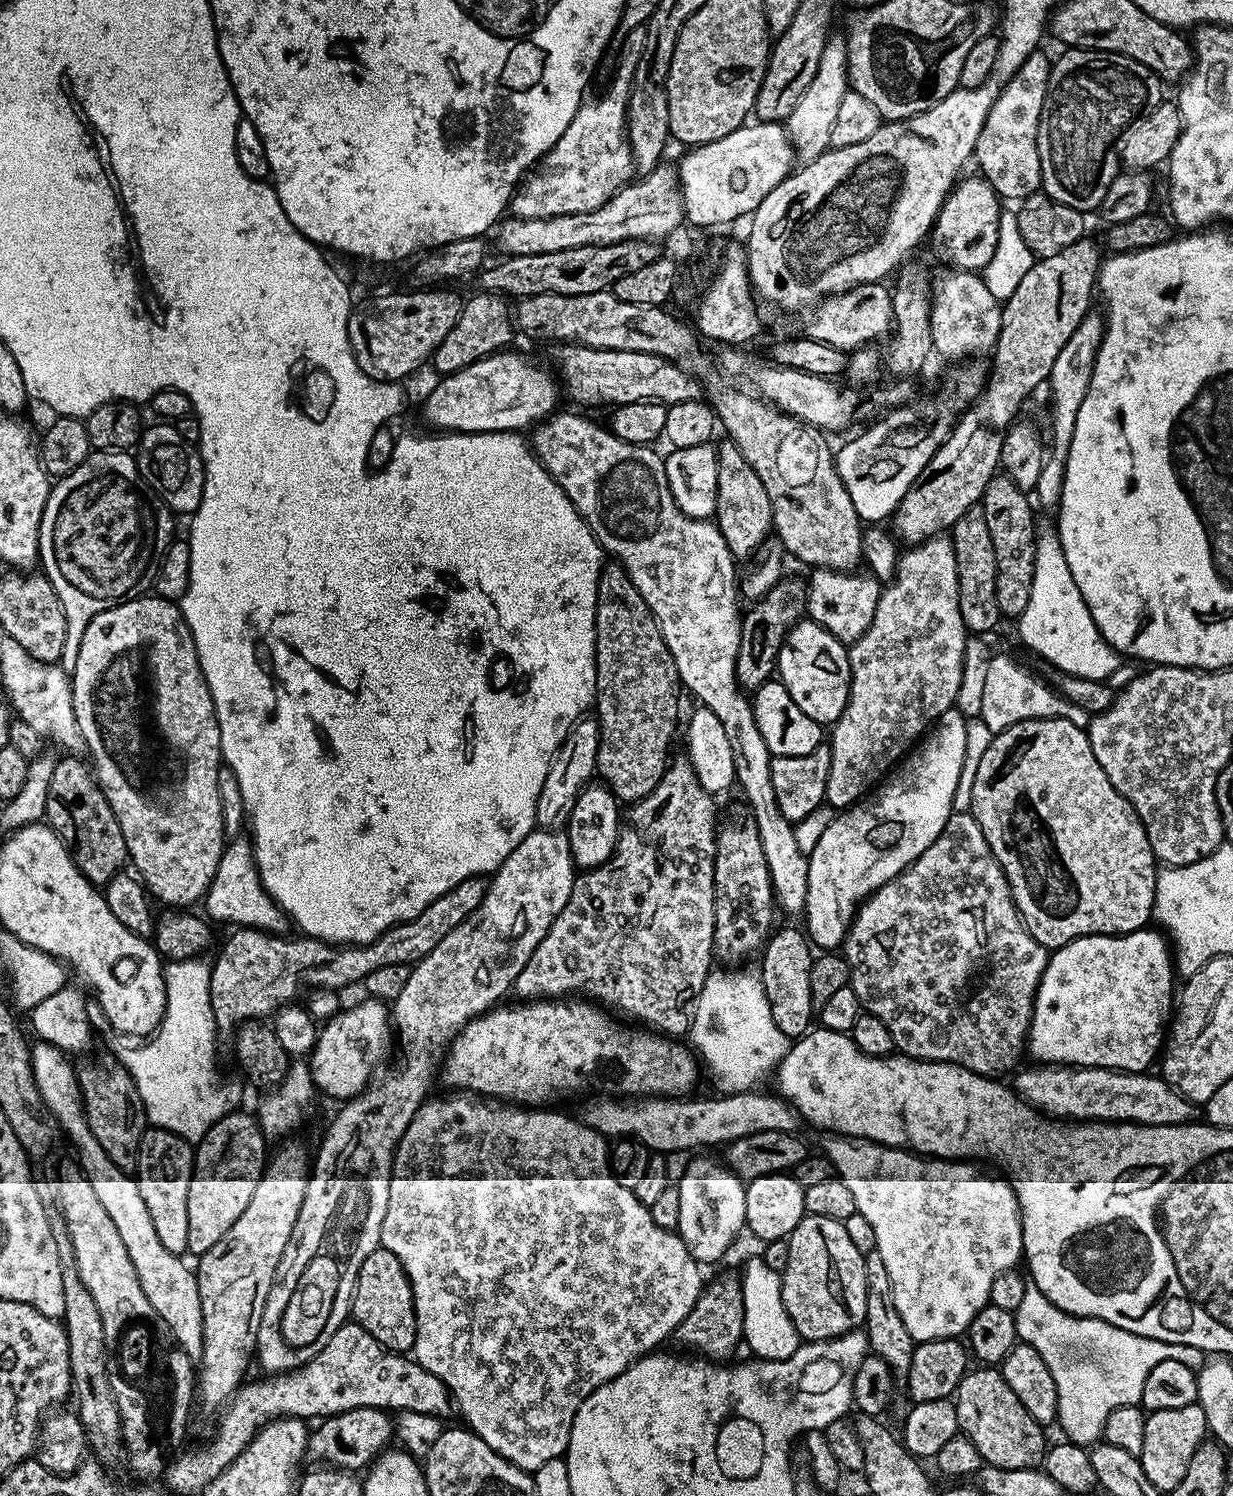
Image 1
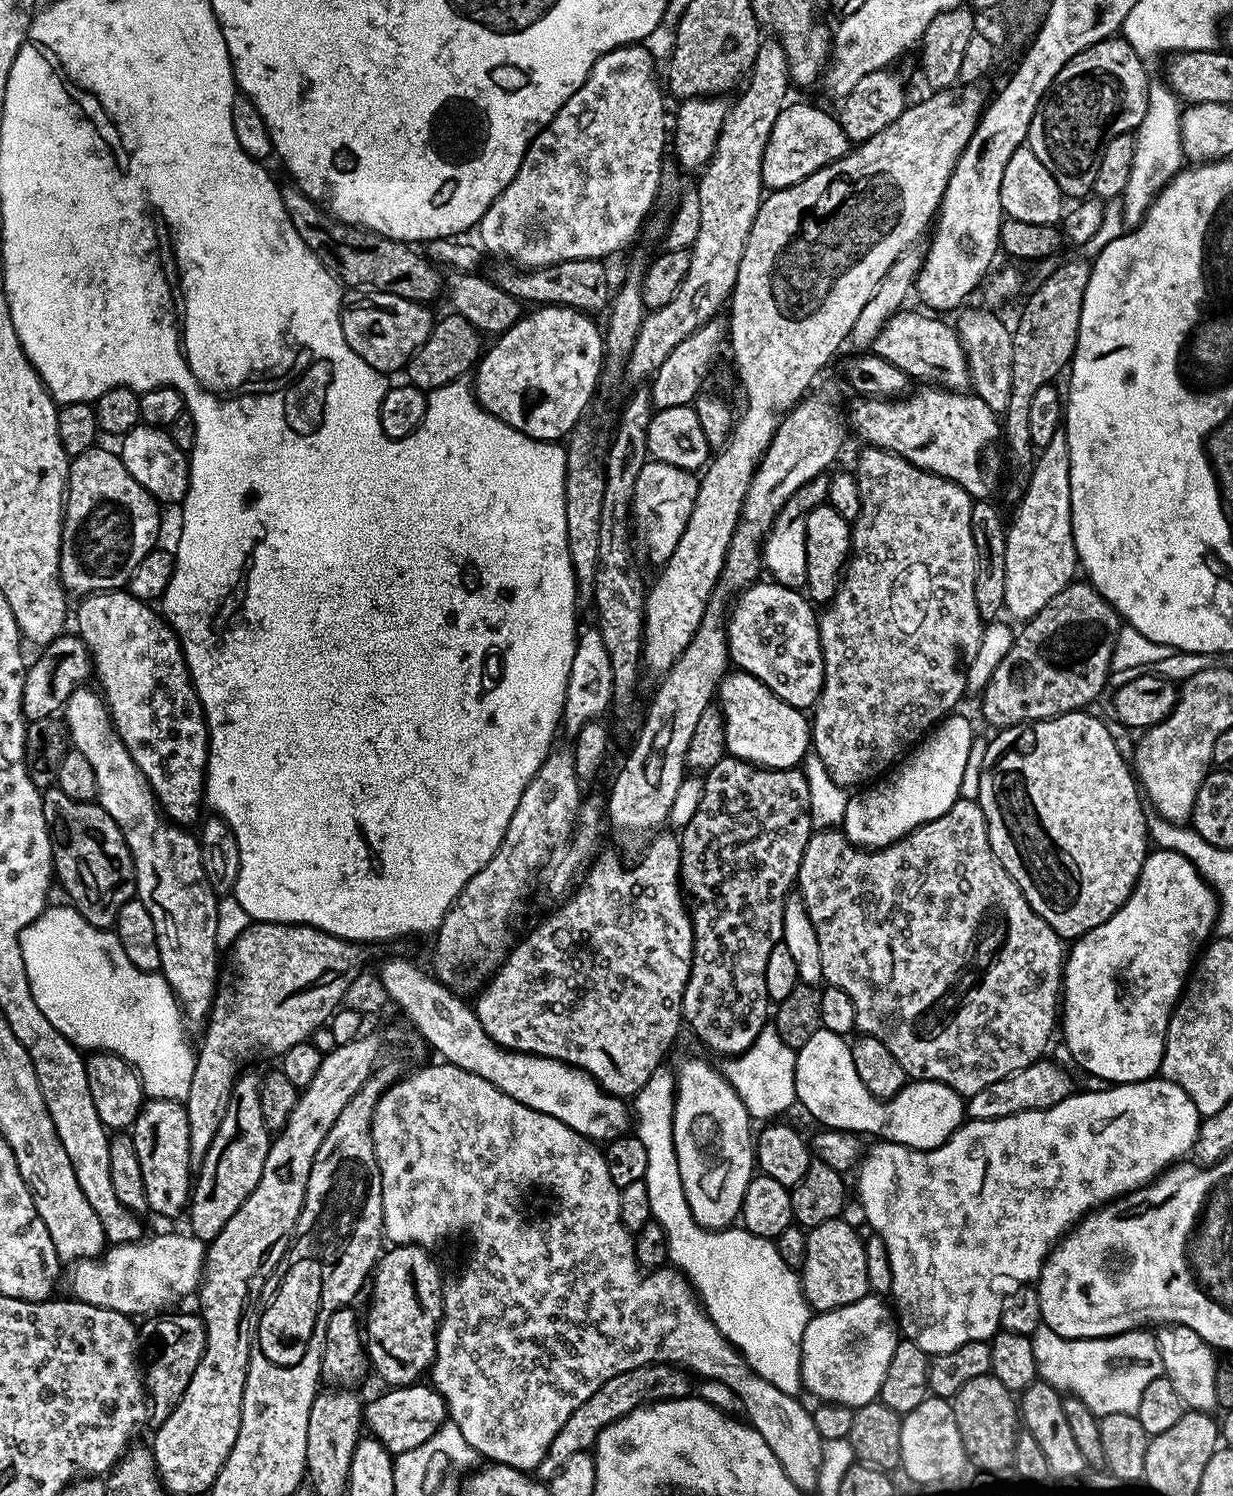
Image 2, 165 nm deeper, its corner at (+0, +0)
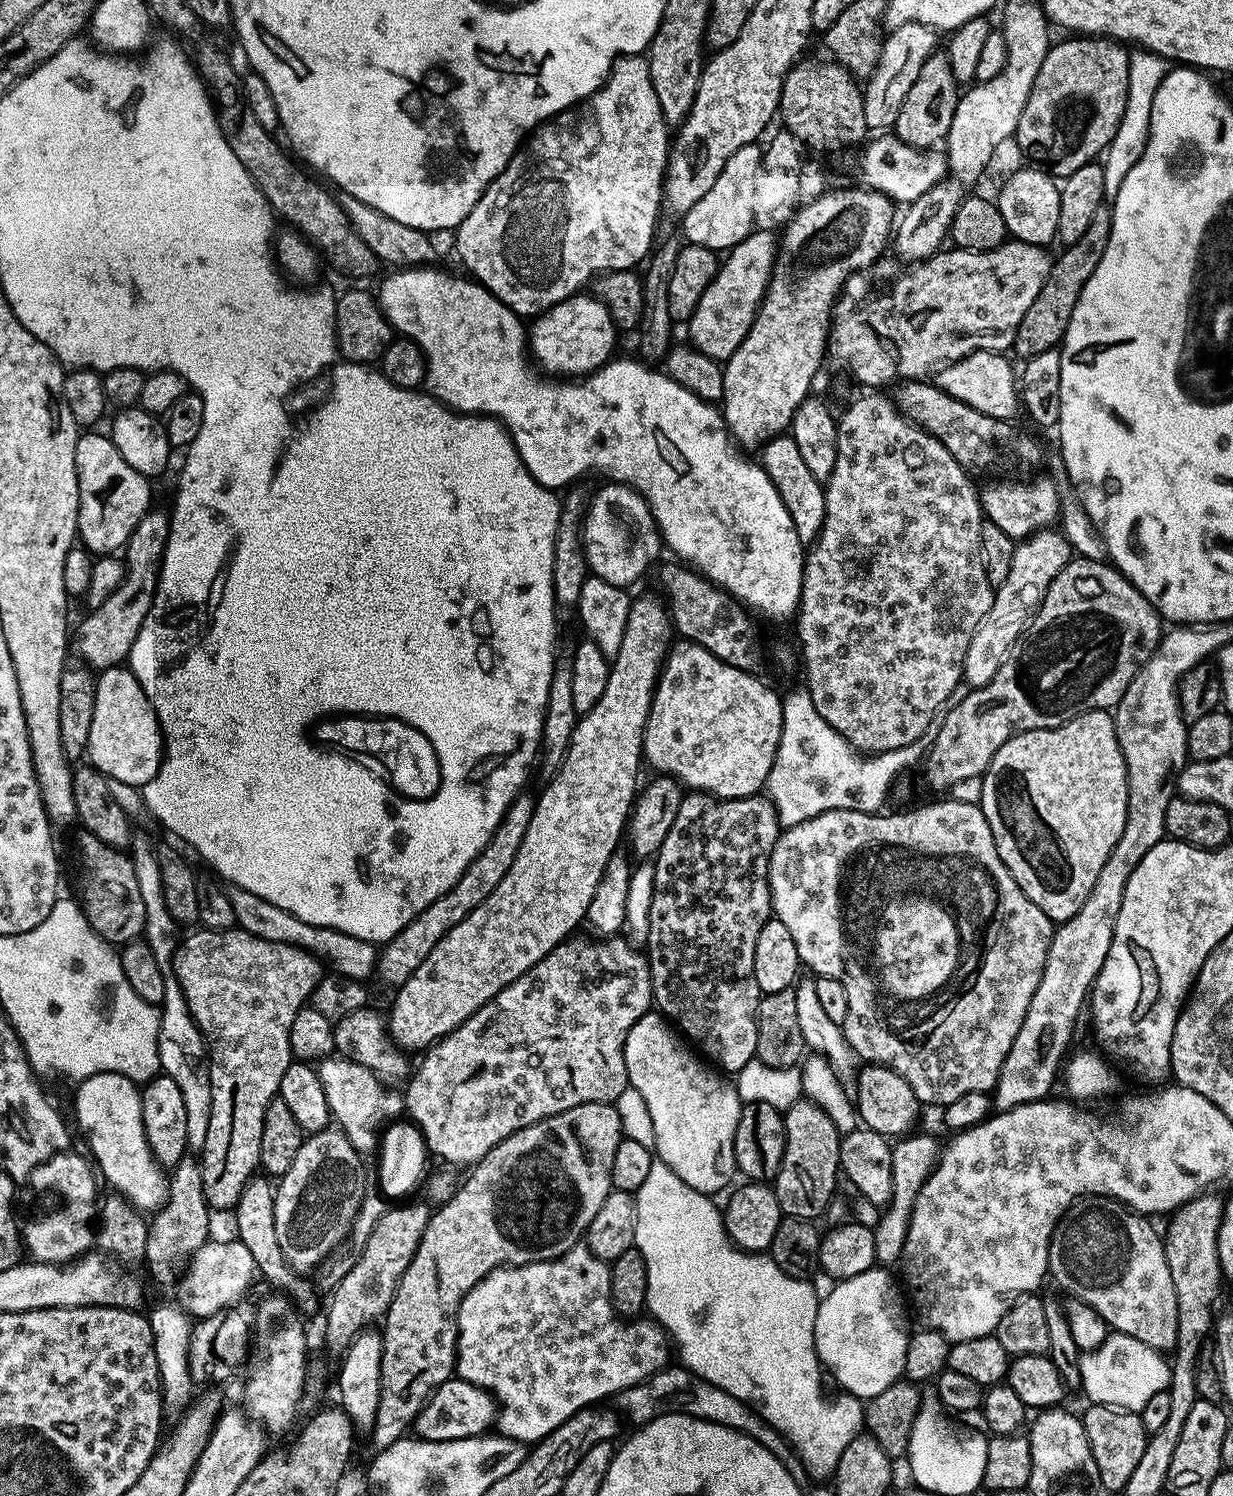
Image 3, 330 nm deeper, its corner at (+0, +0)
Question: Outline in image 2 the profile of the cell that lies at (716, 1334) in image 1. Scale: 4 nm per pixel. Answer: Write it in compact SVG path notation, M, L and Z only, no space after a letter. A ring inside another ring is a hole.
M671 1364L638 1366L634 1370L626 1370L610 1378L594 1394L590 1394L586 1402L577 1404L570 1418L566 1418L562 1430L558 1430L550 1446L546 1459L539 1466L539 1475L544 1478L551 1477L558 1465L566 1462L566 1458L570 1458L570 1454L591 1449L596 1443L597 1434L607 1424L612 1424L618 1418L630 1414L635 1408L645 1404L660 1404L663 1400L680 1400L683 1396L689 1395L690 1388L688 1388L687 1378L689 1379L679 1367Z

